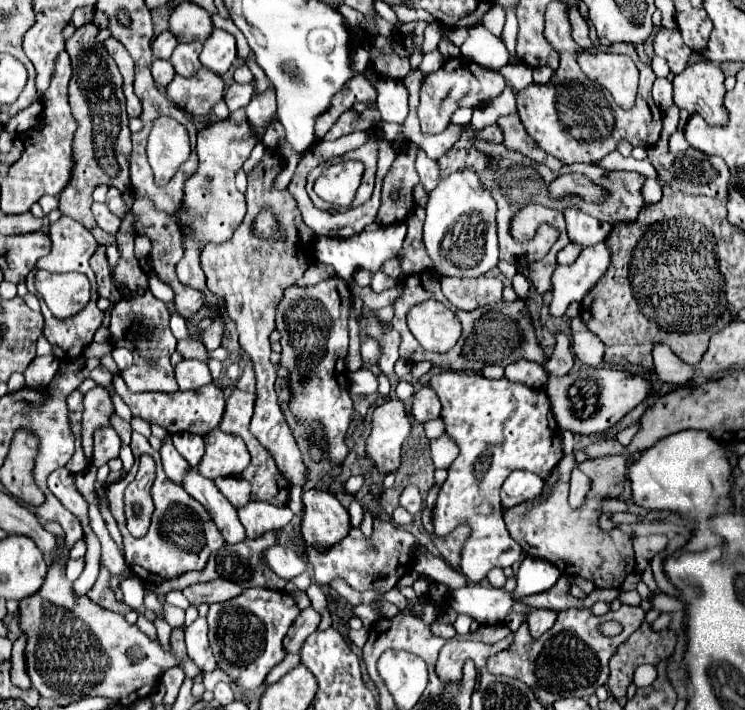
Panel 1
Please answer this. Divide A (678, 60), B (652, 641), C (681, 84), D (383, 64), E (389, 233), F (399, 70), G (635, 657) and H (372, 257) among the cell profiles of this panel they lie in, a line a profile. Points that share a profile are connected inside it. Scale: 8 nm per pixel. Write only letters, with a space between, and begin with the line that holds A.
A
B G
C
D F
E H

